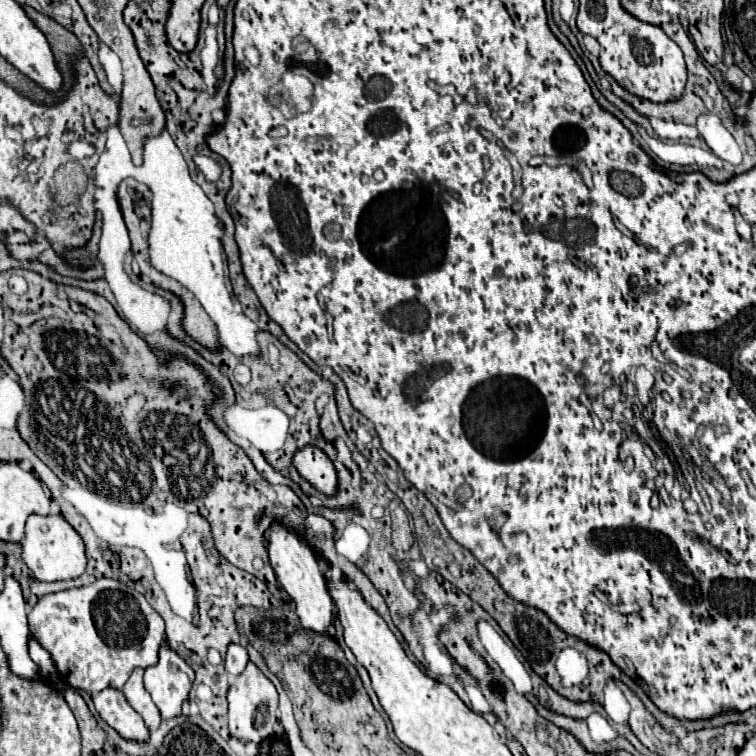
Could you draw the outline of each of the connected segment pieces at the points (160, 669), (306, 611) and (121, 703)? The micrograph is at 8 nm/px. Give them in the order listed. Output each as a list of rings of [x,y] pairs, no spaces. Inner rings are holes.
[[[164,643],[160,649],[160,661],[148,667],[144,673],[144,687],[152,695],[162,719],[180,717],[182,703],[194,683],[192,667]]]
[[[280,525],[278,531],[272,531],[268,537],[268,551],[270,551],[270,563],[272,569],[282,585],[282,589],[292,597],[296,603],[296,613],[300,619],[302,629],[312,631],[316,635],[328,633],[334,621],[334,601],[326,589],[326,577],[320,569],[320,563],[316,559],[316,553],[310,545],[304,545],[296,533],[292,533],[288,527]]]
[[[104,689],[104,693],[92,695],[98,715],[124,739],[148,743],[150,731],[144,725],[144,719],[124,701],[122,691]]]

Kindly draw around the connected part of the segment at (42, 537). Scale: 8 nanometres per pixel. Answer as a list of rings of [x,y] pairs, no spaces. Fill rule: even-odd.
[[[62,515],[30,517],[26,521],[26,537],[22,545],[22,559],[30,569],[30,575],[38,581],[62,581],[80,577],[86,569],[86,553],[80,535],[64,521]]]

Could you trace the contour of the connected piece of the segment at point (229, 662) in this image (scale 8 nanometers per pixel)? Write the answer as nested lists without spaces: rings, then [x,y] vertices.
[[[230,645],[228,653],[226,653],[226,673],[232,675],[232,677],[236,677],[236,675],[240,675],[246,669],[246,663],[248,663],[246,647],[242,647],[242,645]]]

